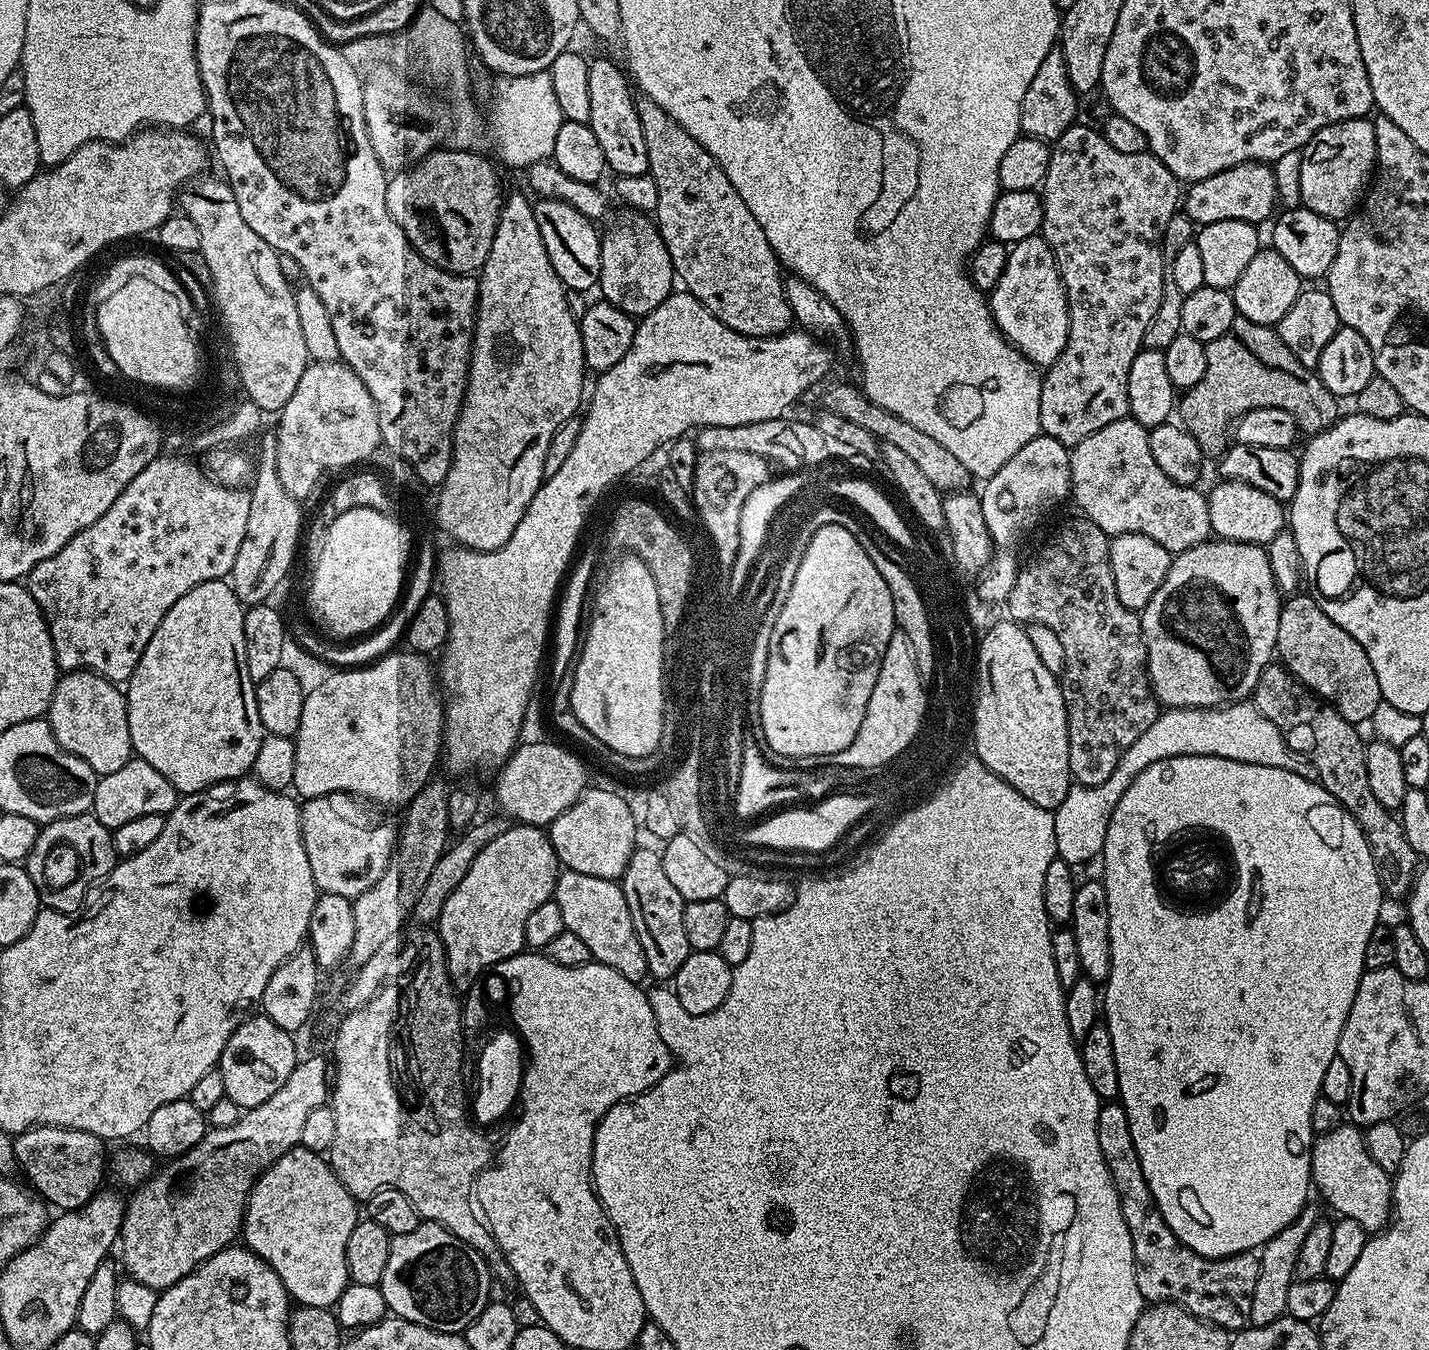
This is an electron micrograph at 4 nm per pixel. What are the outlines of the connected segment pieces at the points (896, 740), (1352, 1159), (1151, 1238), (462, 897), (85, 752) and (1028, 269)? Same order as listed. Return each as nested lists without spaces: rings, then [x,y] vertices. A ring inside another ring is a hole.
[[[902,631],[893,632],[886,646],[886,654],[882,654],[878,682],[874,682],[870,702],[866,702],[866,718],[862,718],[862,726],[859,727],[858,734],[854,734],[854,742],[850,742],[846,750],[838,750],[838,754],[830,758],[831,767],[843,768],[846,764],[878,764],[896,755],[896,752],[911,740],[923,707],[919,681],[916,680],[916,672],[912,668],[911,651],[910,638],[906,638]]]
[[[1344,1122],[1339,1128],[1315,1137],[1310,1148],[1310,1180],[1315,1191],[1317,1188],[1325,1202],[1337,1212],[1335,1214],[1337,1217],[1358,1222],[1358,1226],[1362,1226],[1369,1234],[1381,1231],[1389,1223],[1392,1210],[1393,1177],[1386,1170],[1382,1170],[1378,1162],[1370,1158],[1366,1150],[1363,1131],[1359,1127]]]
[[[1119,1102],[1101,1103],[1098,1114],[1098,1150],[1102,1150],[1102,1158],[1110,1170],[1110,1178],[1118,1190],[1118,1202],[1122,1206],[1122,1218],[1126,1218],[1126,1226],[1130,1230],[1130,1242],[1134,1246],[1136,1259],[1136,1281],[1138,1290],[1148,1302],[1171,1302],[1179,1304],[1199,1320],[1207,1320],[1225,1330],[1239,1330],[1248,1324],[1250,1318],[1250,1302],[1254,1302],[1254,1286],[1258,1283],[1260,1258],[1255,1251],[1239,1252],[1233,1256],[1203,1256],[1190,1250],[1166,1226],[1160,1208],[1156,1204],[1154,1194],[1150,1194],[1148,1183],[1144,1180],[1142,1166],[1138,1158],[1138,1150],[1134,1150],[1134,1138],[1130,1134],[1130,1122],[1126,1118],[1126,1110]]]
[[[517,823],[510,826],[490,846],[486,846],[476,855],[474,862],[466,870],[466,878],[458,882],[458,886],[446,898],[446,906],[442,906],[442,914],[438,921],[440,943],[444,945],[444,963],[448,965],[448,979],[453,989],[461,990],[467,984],[481,979],[489,970],[506,958],[525,951],[524,923],[526,918],[542,902],[553,899],[556,895],[556,879],[560,877],[562,865],[556,857],[554,846],[550,842],[547,831],[534,824]]]
[[[64,672],[57,679],[46,713],[54,738],[58,738],[58,742],[67,752],[89,764],[97,777],[122,770],[122,766],[126,766],[126,762],[134,756],[130,742],[128,698],[121,689],[119,692],[116,688],[119,687],[113,681],[96,672]]]
[[[1037,234],[1030,238],[1022,238],[1022,242],[1009,247],[1006,270],[1002,278],[998,278],[998,286],[994,286],[994,290],[988,296],[988,306],[992,309],[996,328],[1004,335],[1004,339],[1009,344],[1013,344],[1033,364],[1049,366],[1059,358],[1066,346],[1066,338],[1070,330],[1068,291],[1064,288],[1064,279],[1060,277],[1056,256],[1043,236]]]

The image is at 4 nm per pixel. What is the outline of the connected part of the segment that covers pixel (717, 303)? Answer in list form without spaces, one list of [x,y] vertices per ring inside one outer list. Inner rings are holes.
[[[647,98],[637,99],[636,109],[642,122],[642,138],[646,138],[648,155],[647,175],[654,178],[658,186],[658,206],[654,213],[656,229],[670,254],[672,271],[683,287],[710,314],[714,314],[726,326],[743,336],[780,336],[793,327],[792,307],[786,302],[782,265],[777,260],[758,218],[750,214],[750,206],[742,202],[742,194],[734,190],[730,178],[718,166],[715,158],[706,151],[666,110],[662,110]]]

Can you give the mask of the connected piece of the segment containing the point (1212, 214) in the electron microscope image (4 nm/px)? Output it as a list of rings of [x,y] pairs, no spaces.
[[[1268,162],[1239,164],[1205,180],[1189,183],[1182,196],[1182,211],[1196,226],[1227,220],[1241,220],[1260,226],[1263,225],[1264,219],[1267,221],[1277,211],[1277,208],[1276,173],[1273,165]]]

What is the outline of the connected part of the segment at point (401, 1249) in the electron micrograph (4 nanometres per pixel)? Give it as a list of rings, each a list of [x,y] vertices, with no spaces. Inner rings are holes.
[[[422,1222],[417,1228],[410,1230],[410,1234],[391,1237],[391,1241],[390,1258],[386,1258],[386,1270],[382,1270],[378,1285],[388,1312],[403,1320],[418,1322],[430,1330],[463,1334],[470,1322],[474,1322],[474,1318],[482,1314],[494,1292],[492,1269],[488,1267],[484,1255],[474,1246],[462,1242],[462,1238],[450,1234],[450,1230],[446,1230],[441,1224]]]

